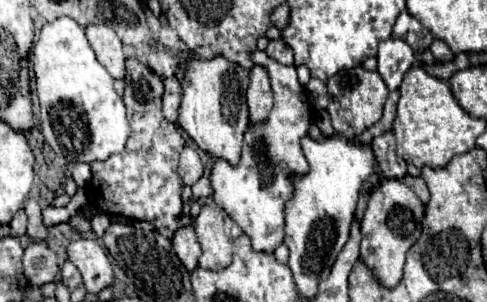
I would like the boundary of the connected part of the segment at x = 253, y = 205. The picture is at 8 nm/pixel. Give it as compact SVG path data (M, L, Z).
M256 50L252 54L252 60L270 74L274 92L272 112L264 124L248 126L244 134L240 164L230 166L224 160L216 160L210 182L214 188L214 202L240 224L240 228L252 242L252 250L274 252L276 246L280 246L284 240L284 204L292 196L288 174L308 172L308 164L300 148L300 138L308 134L312 112L308 104L304 104L304 88L298 82L294 66L284 66L272 60L262 50Z

